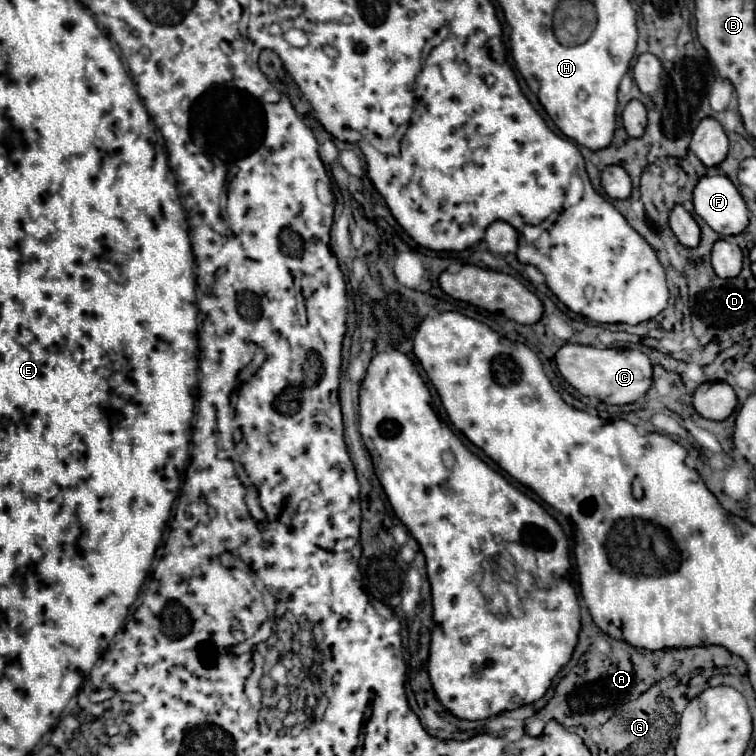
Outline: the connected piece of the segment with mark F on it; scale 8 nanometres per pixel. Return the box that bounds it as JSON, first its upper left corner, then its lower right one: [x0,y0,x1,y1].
[693,177,749,237]

